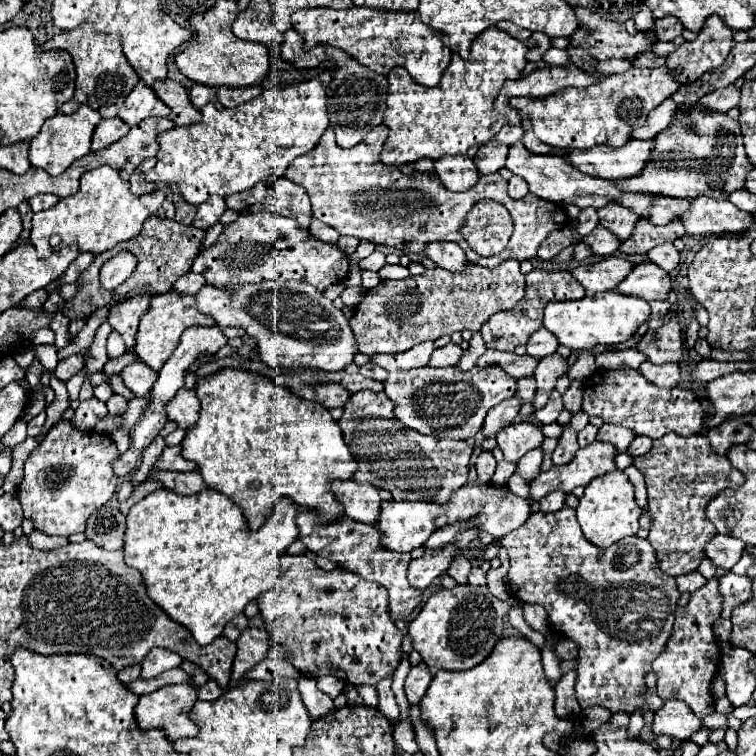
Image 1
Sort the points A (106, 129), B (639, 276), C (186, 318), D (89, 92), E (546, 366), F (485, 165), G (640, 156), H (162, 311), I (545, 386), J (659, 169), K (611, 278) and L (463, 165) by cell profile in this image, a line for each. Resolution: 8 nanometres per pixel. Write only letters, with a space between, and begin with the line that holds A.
A
B
C H
D
E I
F
G
J
K
L

